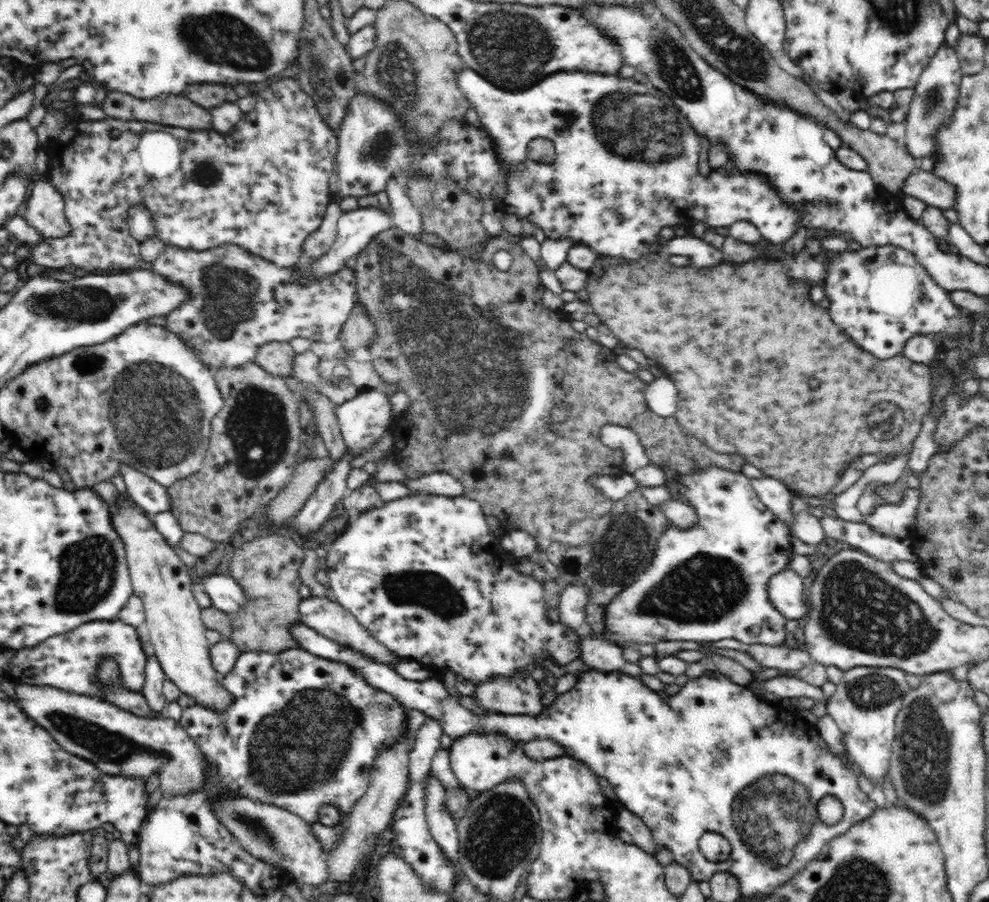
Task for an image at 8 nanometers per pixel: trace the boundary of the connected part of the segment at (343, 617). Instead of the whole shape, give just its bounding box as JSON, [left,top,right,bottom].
[298,596,399,667]

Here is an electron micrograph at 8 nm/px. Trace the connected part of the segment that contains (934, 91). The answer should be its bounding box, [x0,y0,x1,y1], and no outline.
[902,44,963,158]

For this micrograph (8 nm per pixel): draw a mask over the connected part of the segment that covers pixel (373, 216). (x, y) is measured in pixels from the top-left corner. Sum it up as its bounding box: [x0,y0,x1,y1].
[299,208,394,278]

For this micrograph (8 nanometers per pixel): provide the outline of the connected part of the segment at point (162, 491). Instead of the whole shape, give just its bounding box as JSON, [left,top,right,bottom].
[120,464,170,517]

